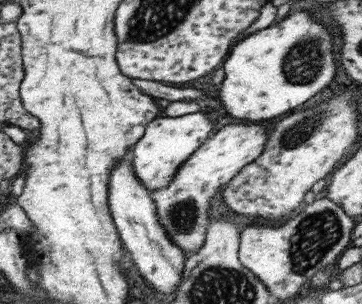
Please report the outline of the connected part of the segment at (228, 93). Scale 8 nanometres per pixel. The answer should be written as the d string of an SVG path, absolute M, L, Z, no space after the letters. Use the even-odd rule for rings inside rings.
M299 11L281 19L276 26L258 30L254 34L236 41L220 67L224 68L225 77L219 89L221 100L227 114L236 120L247 122L263 122L276 118L290 108L301 106L312 96L324 90L336 72L334 61L334 34L323 24L316 23L316 12L310 15L307 11Z

